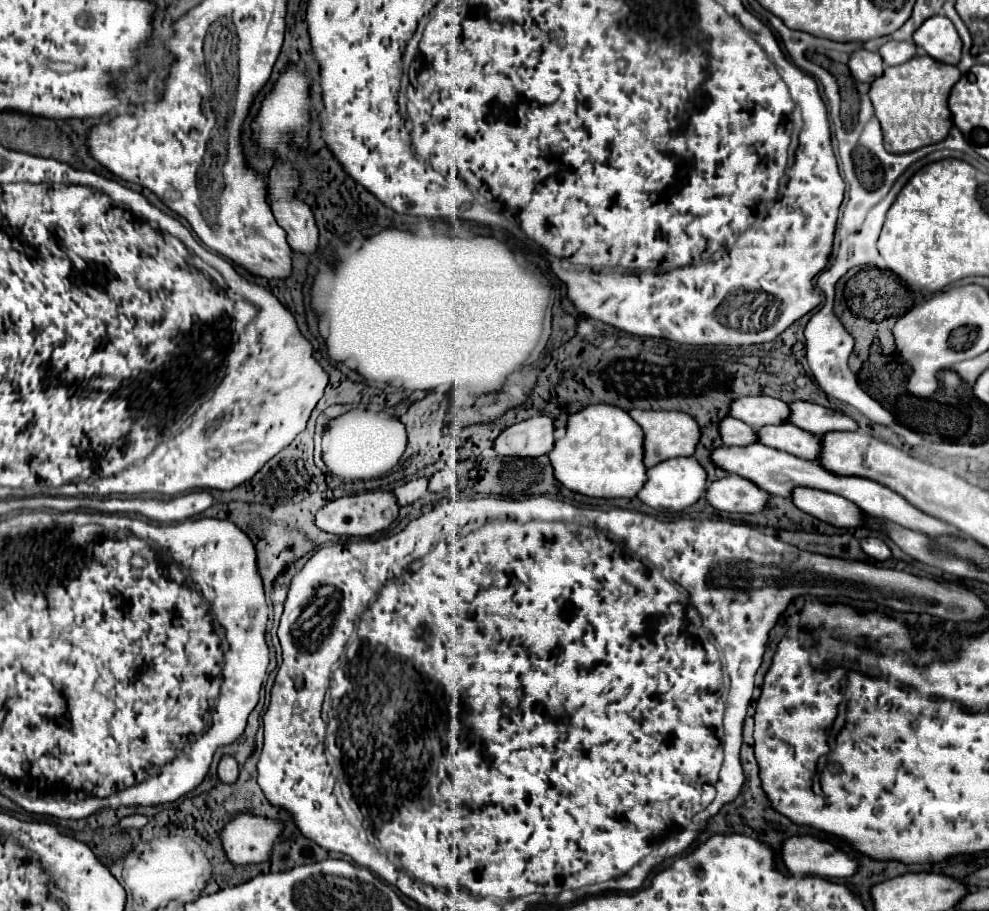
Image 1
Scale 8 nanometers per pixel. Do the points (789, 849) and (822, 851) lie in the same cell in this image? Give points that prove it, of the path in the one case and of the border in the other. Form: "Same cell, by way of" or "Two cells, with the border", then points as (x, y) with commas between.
Same cell, by way of (805, 842)

